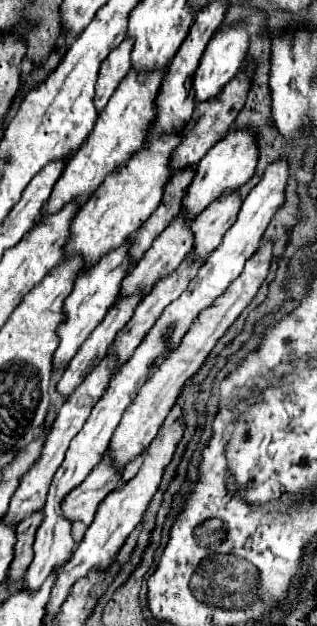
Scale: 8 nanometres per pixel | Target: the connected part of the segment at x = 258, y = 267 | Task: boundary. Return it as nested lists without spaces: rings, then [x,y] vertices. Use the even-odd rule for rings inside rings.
[[[262,242],[260,248],[254,252],[254,256],[246,262],[242,274],[226,288],[226,292],[216,300],[216,304],[204,312],[200,312],[200,318],[192,324],[190,332],[182,338],[180,346],[168,354],[168,358],[160,364],[160,368],[154,370],[154,374],[148,378],[148,382],[138,390],[132,406],[124,412],[114,436],[112,436],[112,442],[110,442],[110,448],[108,448],[108,456],[112,458],[112,466],[116,470],[124,470],[124,466],[128,466],[142,450],[146,450],[150,446],[150,442],[156,438],[164,418],[168,416],[168,412],[172,410],[178,394],[180,394],[180,388],[184,386],[184,382],[194,374],[198,372],[198,368],[202,366],[204,358],[210,354],[210,350],[214,348],[216,340],[226,332],[226,328],[240,316],[240,312],[250,304],[250,300],[254,298],[254,294],[258,292],[260,284],[264,282],[266,278],[266,270],[272,262],[272,244],[270,242]]]

